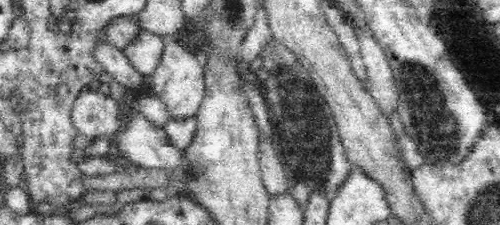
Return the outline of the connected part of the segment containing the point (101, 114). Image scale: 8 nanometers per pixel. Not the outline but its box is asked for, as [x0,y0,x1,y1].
[69,86,117,138]

